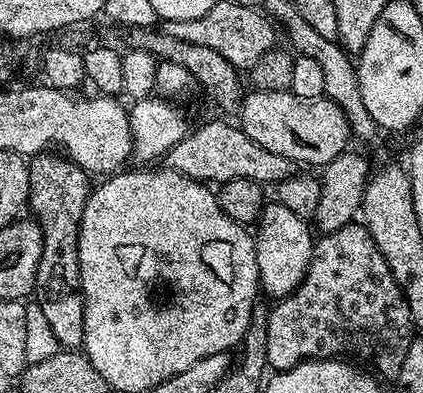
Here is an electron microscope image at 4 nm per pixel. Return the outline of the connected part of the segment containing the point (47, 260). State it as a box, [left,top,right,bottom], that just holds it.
[28,152,92,350]

